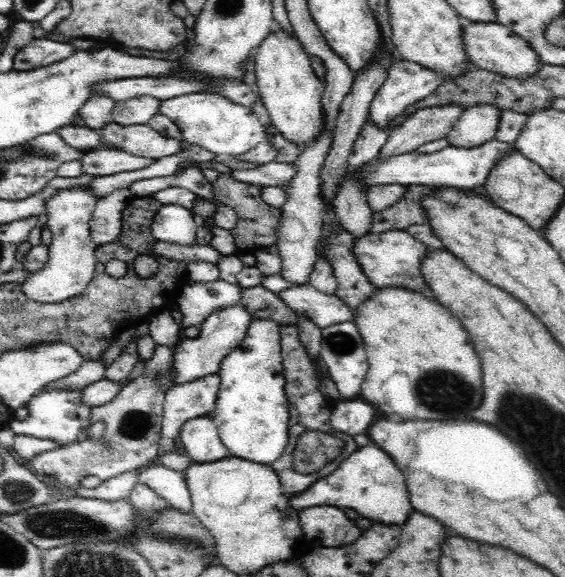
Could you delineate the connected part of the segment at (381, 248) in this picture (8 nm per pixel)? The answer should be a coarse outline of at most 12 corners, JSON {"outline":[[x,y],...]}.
{"outline":[[406,231],[354,240],[375,288],[436,300],[420,264],[430,248]]}

